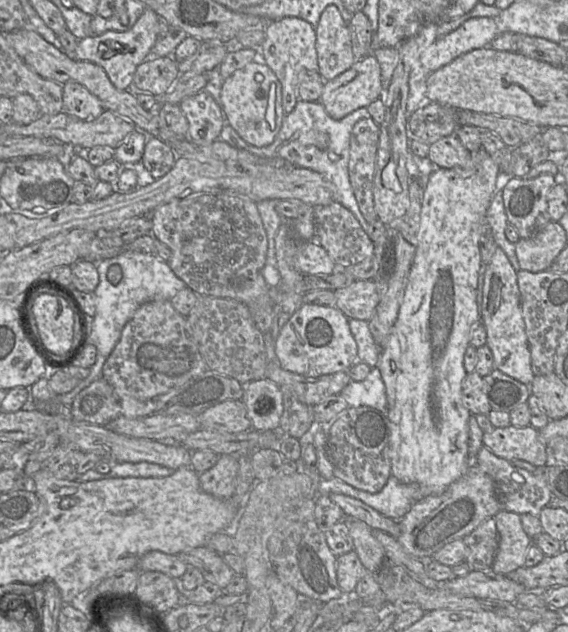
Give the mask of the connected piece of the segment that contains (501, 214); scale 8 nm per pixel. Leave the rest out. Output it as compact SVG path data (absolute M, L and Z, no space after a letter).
M494 191L494 195L486 212L486 218L492 228L495 242L505 252L514 270L518 273L521 267L516 255L515 244L511 243L505 235L508 219L505 213L503 191Z

